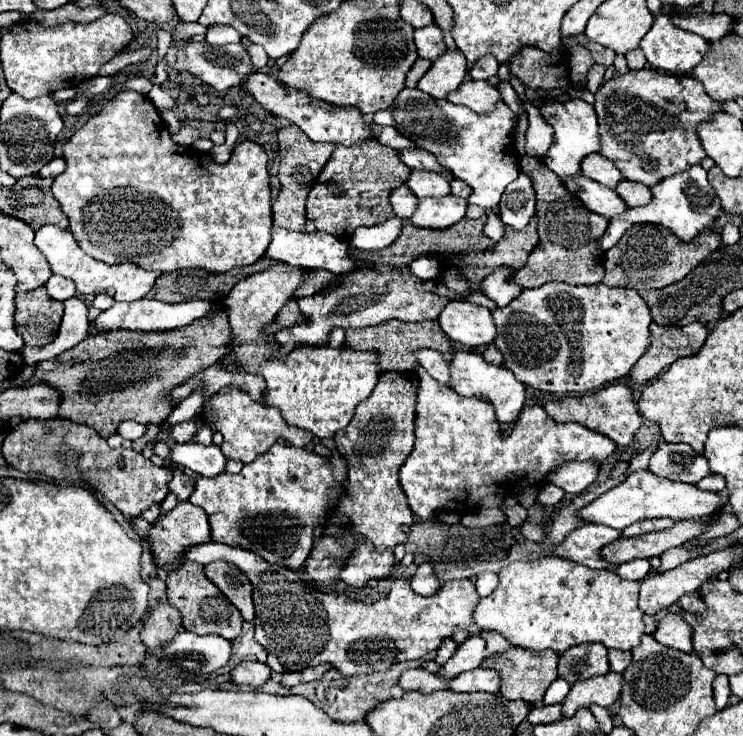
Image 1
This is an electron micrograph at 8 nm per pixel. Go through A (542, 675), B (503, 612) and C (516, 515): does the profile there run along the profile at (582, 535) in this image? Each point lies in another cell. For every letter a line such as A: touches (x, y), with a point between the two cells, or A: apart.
A: apart
B: touches (580, 564)
C: apart

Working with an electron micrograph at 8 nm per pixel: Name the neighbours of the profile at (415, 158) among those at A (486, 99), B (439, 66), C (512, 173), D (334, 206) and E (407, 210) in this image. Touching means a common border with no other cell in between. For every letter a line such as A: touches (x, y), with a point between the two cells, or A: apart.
A: apart
B: apart
C: touches (436, 159)
D: touches (404, 161)
E: apart

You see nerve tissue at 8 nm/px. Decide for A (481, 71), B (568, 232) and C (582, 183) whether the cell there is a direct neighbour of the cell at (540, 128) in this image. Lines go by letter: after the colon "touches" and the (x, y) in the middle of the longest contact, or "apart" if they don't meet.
A: apart
B: touches (534, 156)
C: apart

